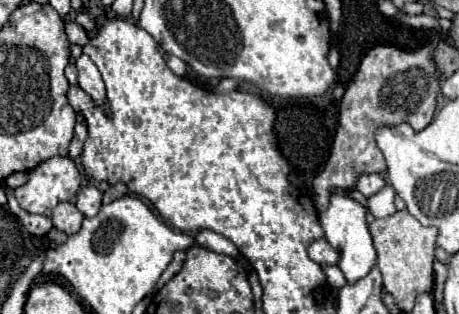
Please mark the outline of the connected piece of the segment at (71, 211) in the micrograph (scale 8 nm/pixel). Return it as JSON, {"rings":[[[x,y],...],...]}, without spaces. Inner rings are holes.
{"rings":[[[64,202],[58,204],[52,212],[52,224],[56,230],[64,232],[64,234],[76,234],[82,228],[82,212],[72,204],[72,202]]]}

